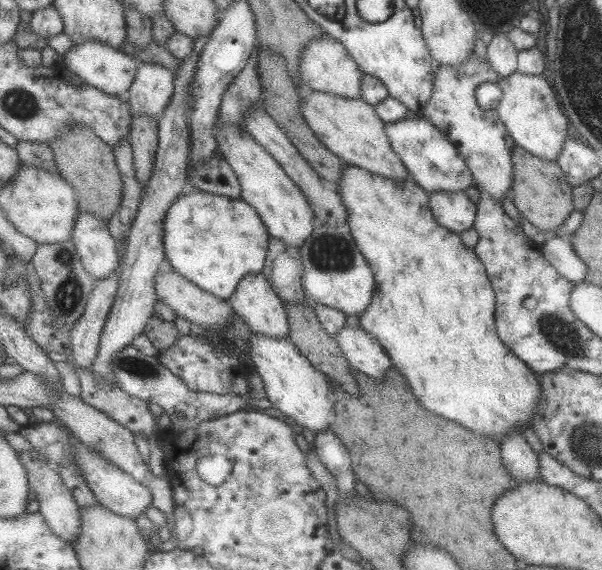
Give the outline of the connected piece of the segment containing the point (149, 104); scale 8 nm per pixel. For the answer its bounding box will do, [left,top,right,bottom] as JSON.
[130,62,177,121]

